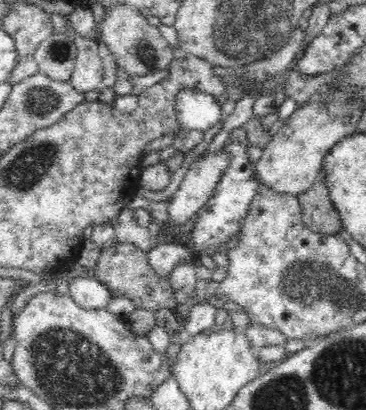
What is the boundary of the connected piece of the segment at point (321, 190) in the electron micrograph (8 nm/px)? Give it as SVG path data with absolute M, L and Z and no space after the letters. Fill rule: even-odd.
M321 171L313 186L298 195L300 215L307 227L318 233L337 235L344 229L341 215L333 205L327 184L327 173Z

